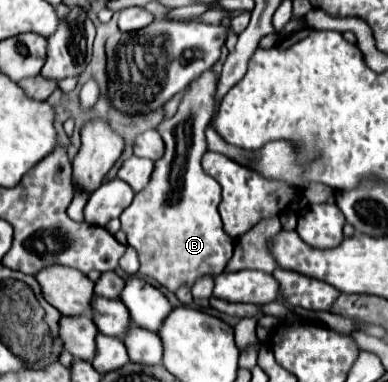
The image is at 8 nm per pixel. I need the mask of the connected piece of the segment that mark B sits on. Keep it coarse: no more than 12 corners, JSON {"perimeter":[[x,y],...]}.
{"perimeter":[[219,75],[157,127],[165,155],[121,215],[139,275],[221,275],[233,239],[201,169]]}

